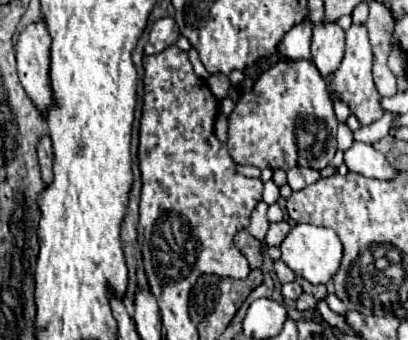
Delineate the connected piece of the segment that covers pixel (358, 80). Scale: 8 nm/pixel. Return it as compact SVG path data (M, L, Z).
M352 23L352 27L346 31L344 59L342 59L340 67L336 69L336 73L332 75L328 89L330 89L332 99L344 101L352 109L352 113L356 115L360 125L368 125L368 123L380 119L380 115L384 115L384 109L380 105L380 93L376 91L376 85L372 81L372 65L374 65L374 55L372 55L372 47L368 41L368 31L364 25Z

